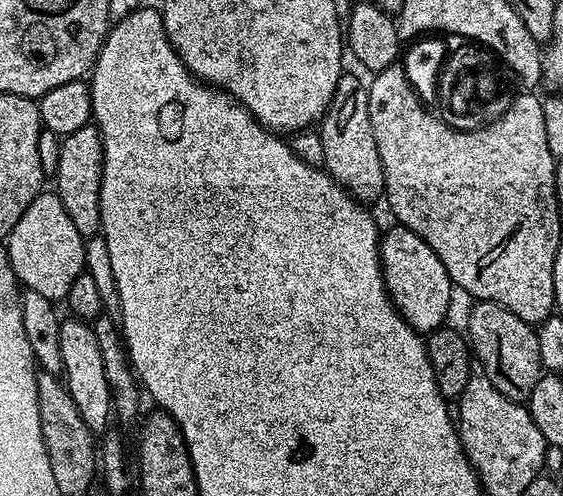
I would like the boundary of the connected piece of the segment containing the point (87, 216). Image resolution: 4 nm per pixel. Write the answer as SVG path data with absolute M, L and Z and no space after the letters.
M92 123L83 126L83 130L75 130L75 134L67 134L63 137L59 150L59 166L55 173L57 179L55 191L63 202L63 210L67 210L75 230L79 230L82 238L96 236L101 231L99 190L104 161L103 142Z

